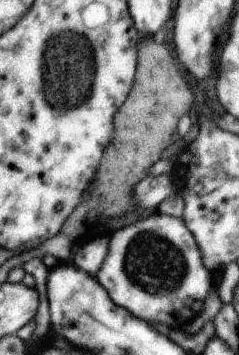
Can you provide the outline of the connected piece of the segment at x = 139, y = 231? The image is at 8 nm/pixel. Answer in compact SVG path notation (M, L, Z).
M152 210L135 222L112 232L108 238L107 253L95 277L99 285L103 285L107 293L111 293L111 301L115 301L115 305L123 305L123 309L131 309L135 317L143 317L143 321L165 323L169 327L181 327L195 313L201 311L203 297L207 295L211 285L209 269L201 265L201 260L205 258L199 255L200 249L197 246L194 234L181 218L159 215L156 210Z

